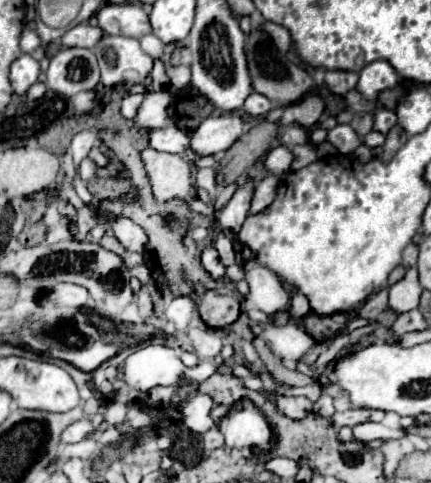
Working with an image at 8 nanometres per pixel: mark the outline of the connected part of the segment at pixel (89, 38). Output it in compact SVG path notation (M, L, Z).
M76 25L74 29L70 29L64 37L62 37L62 45L64 47L88 47L92 49L100 39L104 37L104 31L100 27L92 27L92 25Z

